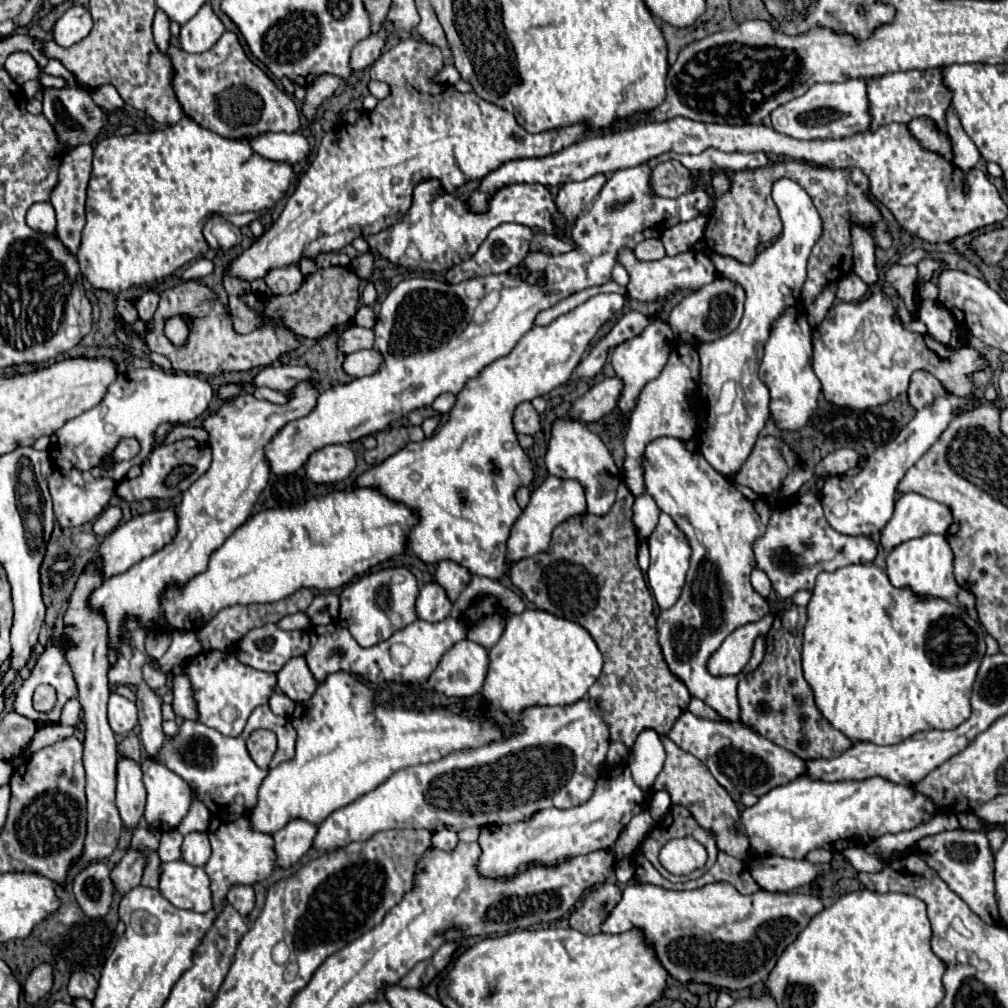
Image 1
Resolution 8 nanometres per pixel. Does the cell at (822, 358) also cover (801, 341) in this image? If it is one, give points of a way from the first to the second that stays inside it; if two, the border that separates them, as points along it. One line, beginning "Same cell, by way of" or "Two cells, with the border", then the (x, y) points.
Two cells, with the border (813, 330), (812, 365), (813, 370), (817, 375), (817, 378), (819, 378), (822, 384), (821, 396)

